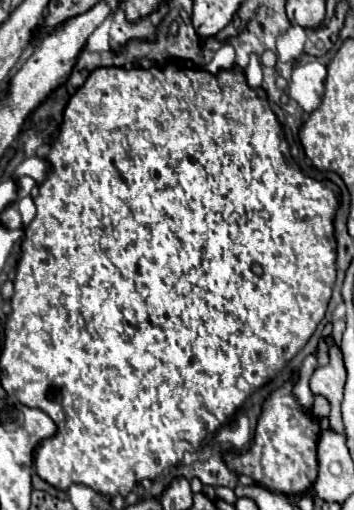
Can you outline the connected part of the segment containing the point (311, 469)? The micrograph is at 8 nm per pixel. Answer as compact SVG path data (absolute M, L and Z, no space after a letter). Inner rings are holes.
M295 376L279 390L275 390L263 404L259 424L255 430L255 440L245 454L225 456L227 466L239 474L251 476L259 486L279 492L279 494L301 494L313 486L317 480L317 440L319 440L319 422L317 416L305 412L295 402L291 388Z

